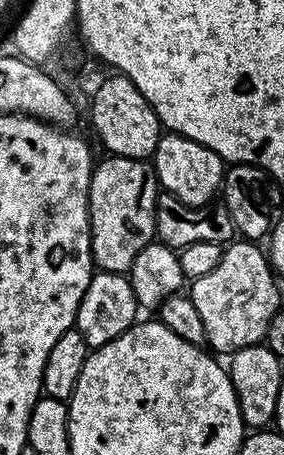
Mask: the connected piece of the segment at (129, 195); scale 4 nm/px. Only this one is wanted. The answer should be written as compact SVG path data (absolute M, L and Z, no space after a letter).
M108 155L91 170L87 209L91 219L91 258L96 269L130 273L133 258L156 239L155 197L157 181L152 165L145 160Z

